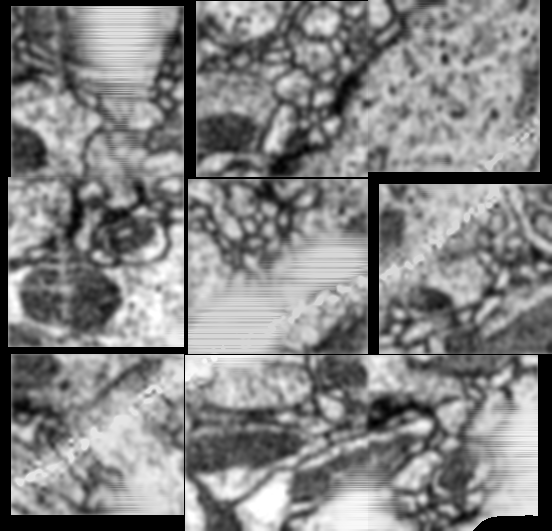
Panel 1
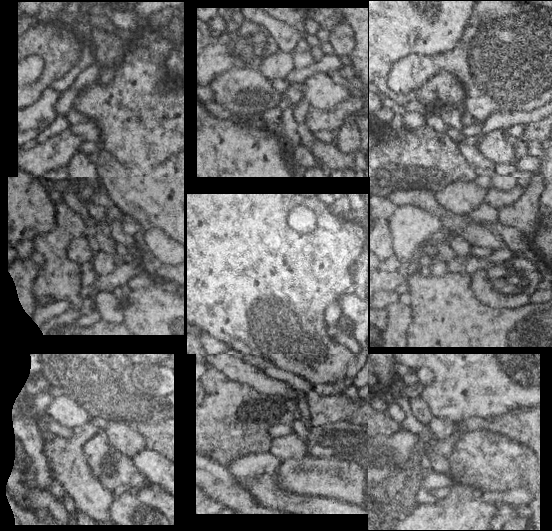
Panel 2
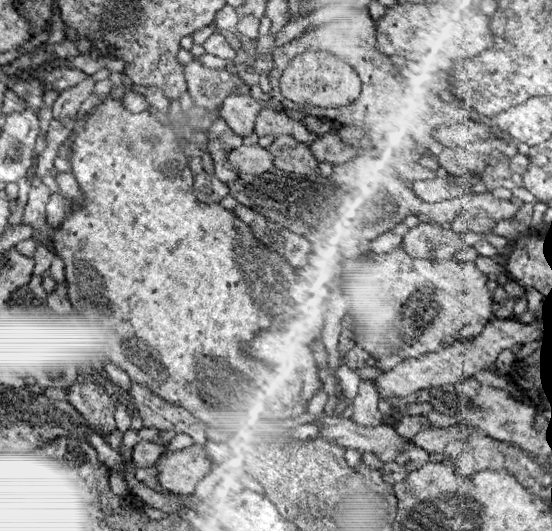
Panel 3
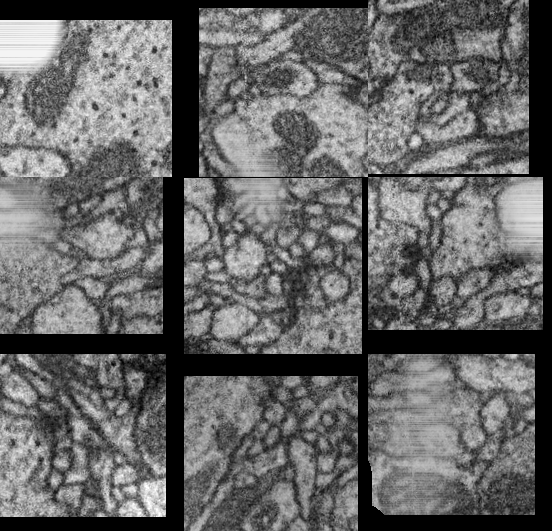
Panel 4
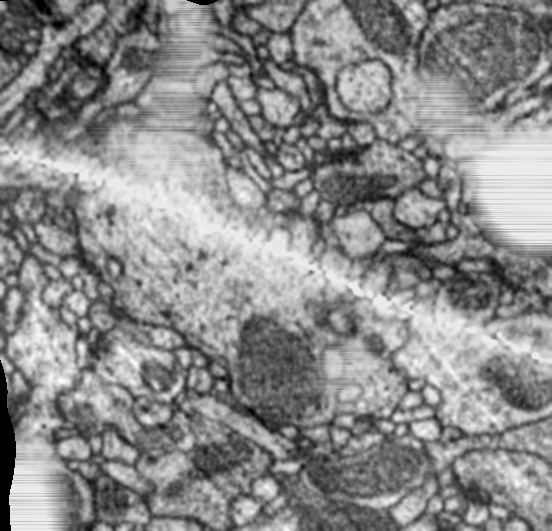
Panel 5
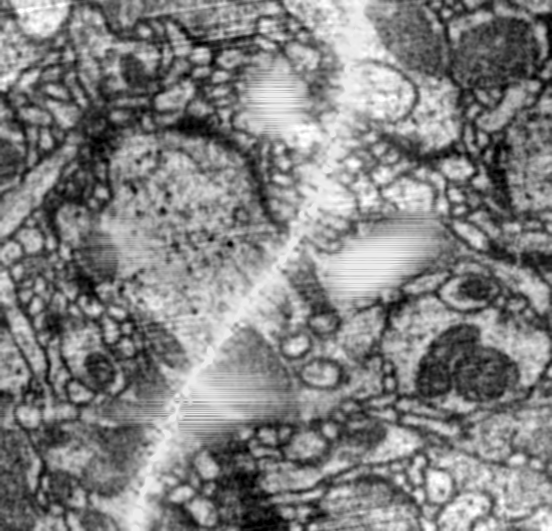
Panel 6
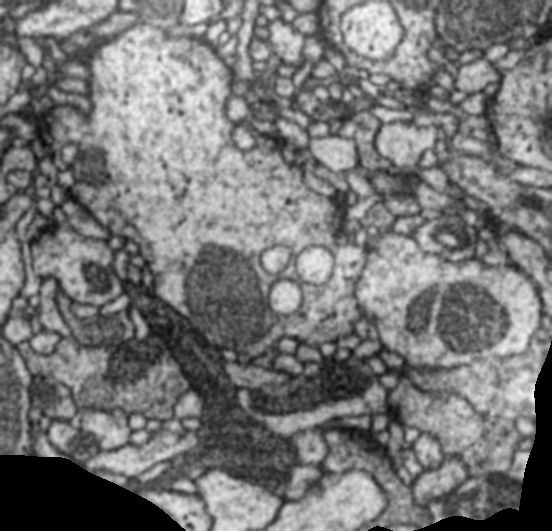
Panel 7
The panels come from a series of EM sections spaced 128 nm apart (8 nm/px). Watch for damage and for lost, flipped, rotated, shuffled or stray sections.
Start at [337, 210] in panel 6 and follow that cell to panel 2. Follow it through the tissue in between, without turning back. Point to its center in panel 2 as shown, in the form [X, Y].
[410, 226]

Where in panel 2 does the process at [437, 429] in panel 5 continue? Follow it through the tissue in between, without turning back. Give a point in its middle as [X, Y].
[421, 410]

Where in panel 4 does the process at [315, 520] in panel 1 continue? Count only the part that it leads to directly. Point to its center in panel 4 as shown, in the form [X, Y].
[68, 321]

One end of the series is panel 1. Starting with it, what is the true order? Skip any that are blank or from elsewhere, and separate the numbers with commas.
1, 2, 5, 7, 6, 4, 3

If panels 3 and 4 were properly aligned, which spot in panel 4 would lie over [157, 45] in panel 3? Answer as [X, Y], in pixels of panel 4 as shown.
[328, 195]

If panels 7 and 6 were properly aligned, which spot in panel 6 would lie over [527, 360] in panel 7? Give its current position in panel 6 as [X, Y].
[544, 407]

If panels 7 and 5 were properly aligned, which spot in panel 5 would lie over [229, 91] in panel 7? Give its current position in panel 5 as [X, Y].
[237, 178]

